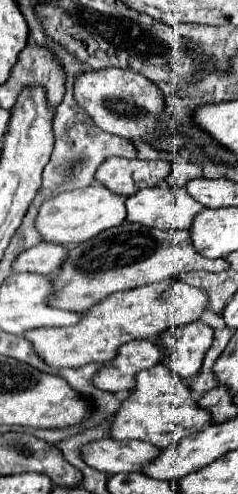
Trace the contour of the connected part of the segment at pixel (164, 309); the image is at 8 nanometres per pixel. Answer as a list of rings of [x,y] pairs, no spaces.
[[[176,282],[176,294],[168,302],[160,298],[162,284],[146,284],[136,290],[116,292],[104,298],[100,304],[94,304],[88,312],[82,314],[82,320],[74,326],[62,328],[36,328],[24,332],[24,338],[30,340],[34,352],[54,368],[80,368],[92,362],[108,362],[116,356],[118,348],[130,340],[154,340],[166,328],[178,328],[200,318],[208,306],[208,294],[200,288]]]

